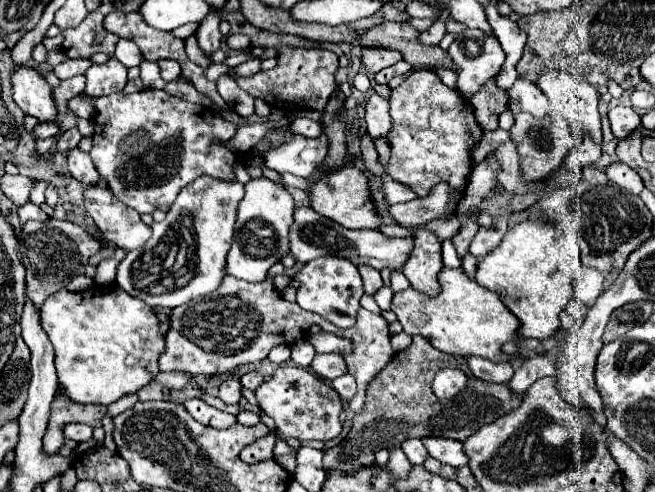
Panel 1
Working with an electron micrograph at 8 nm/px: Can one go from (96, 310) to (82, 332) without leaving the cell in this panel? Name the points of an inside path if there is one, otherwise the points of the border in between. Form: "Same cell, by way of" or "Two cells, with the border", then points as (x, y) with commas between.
Same cell, by way of (87, 334)

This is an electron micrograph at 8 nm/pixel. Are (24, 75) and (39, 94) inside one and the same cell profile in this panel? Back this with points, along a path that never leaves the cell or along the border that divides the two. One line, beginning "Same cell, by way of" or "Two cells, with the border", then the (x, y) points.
Same cell, by way of (32, 86)

